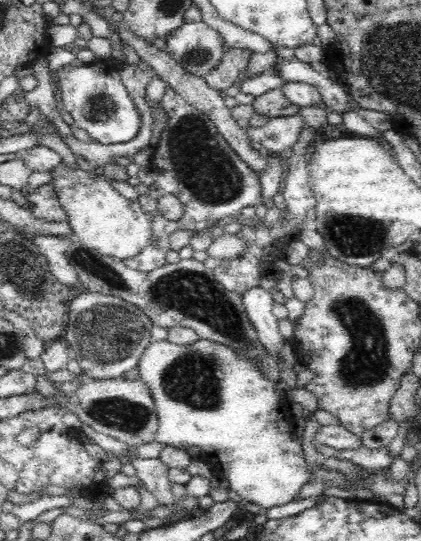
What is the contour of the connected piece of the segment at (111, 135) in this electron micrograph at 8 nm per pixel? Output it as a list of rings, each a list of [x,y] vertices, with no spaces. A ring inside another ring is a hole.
[[[106,58],[88,64],[66,64],[57,71],[63,109],[72,115],[78,127],[104,145],[126,143],[140,131],[138,106],[128,94],[119,70],[111,58]]]

